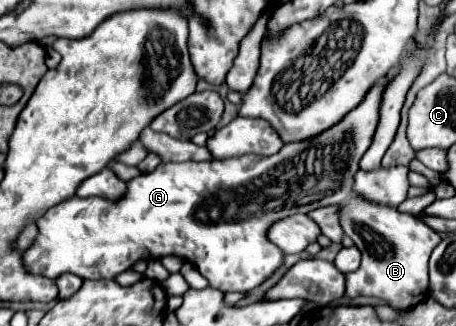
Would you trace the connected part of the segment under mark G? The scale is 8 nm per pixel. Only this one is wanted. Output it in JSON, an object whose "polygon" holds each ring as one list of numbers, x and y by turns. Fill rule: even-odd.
{"polygon":[[381,80,373,86,365,102,361,102,357,110,351,110,333,130,321,134,321,138,283,146,269,158,245,154,241,158,213,162,163,162,153,172,129,180,127,192,119,200,73,196,53,206,53,210,47,210,37,220,39,234,31,248,23,252,25,266,47,278,59,278,71,272,81,280,115,280,117,274,129,270,139,260,159,260,175,254,197,266,201,276,209,280,209,286,221,292,247,292,261,286,285,262,283,250,267,236,269,228,287,216,309,214,323,206,341,204,353,194,353,174,359,170,359,160,373,138,385,82,387,80]]}

